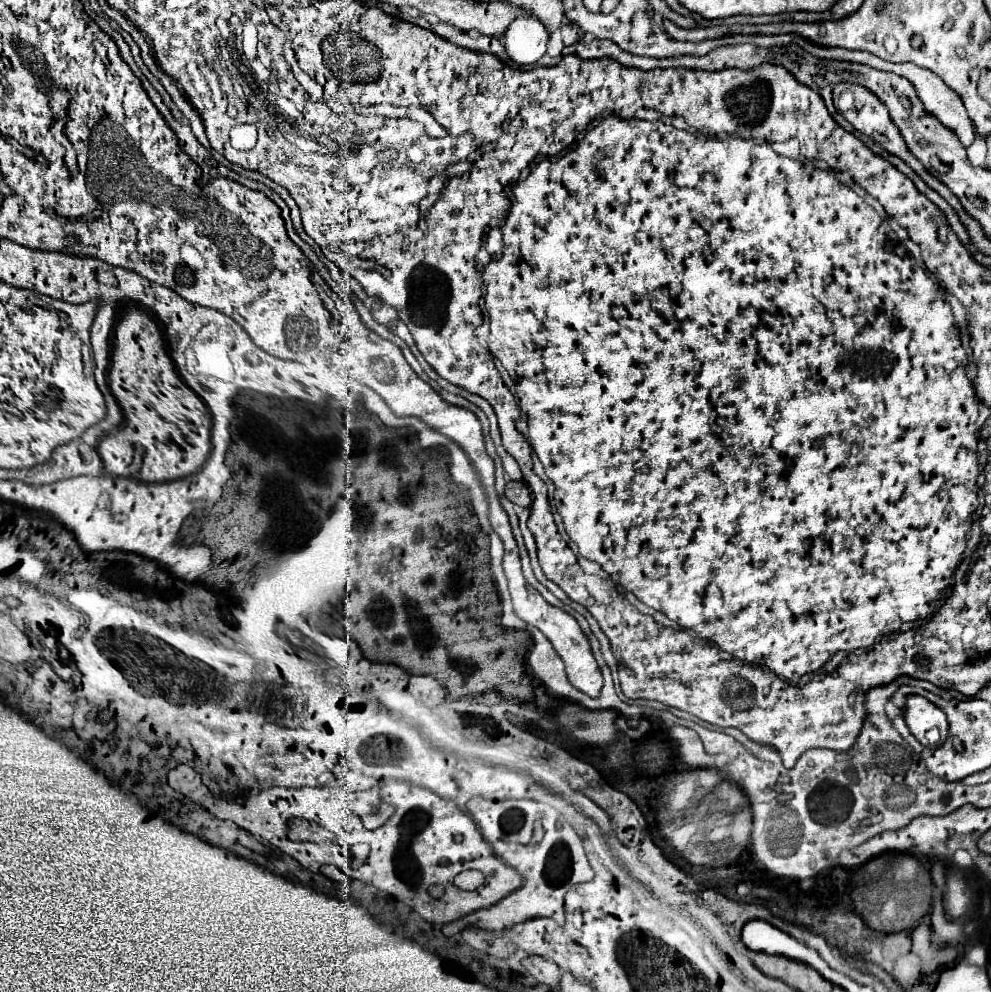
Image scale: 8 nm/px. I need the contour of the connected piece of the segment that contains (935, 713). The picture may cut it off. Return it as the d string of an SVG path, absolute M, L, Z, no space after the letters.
M912 695L908 701L906 701L906 709L904 709L904 719L910 727L910 731L914 733L914 737L926 745L926 747L932 747L926 733L930 729L938 729L940 731L940 741L946 739L948 735L948 723L946 723L946 713L940 711L940 707L936 707L934 703L930 703L928 699L924 697L918 697L918 695Z

